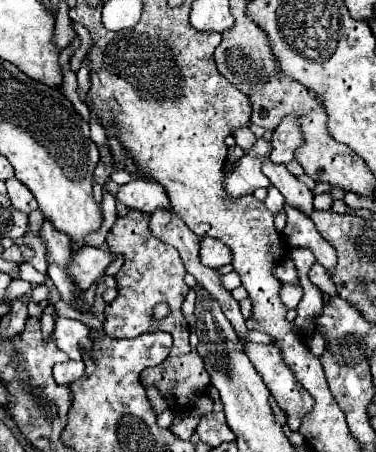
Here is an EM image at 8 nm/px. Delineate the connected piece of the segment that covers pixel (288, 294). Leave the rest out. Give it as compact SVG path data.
M296 282L296 284L284 284L282 290L280 290L280 298L284 302L284 308L286 310L292 310L298 306L298 302L302 300L302 286Z

